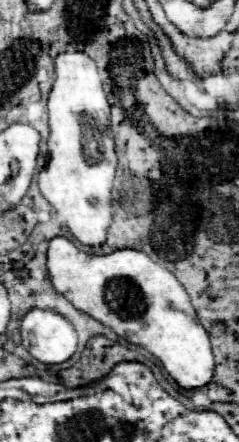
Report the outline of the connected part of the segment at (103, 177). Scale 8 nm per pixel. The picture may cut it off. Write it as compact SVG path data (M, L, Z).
M60 52L54 60L56 76L54 86L48 96L48 126L50 136L46 140L48 144L48 156L46 166L38 174L38 188L42 196L62 212L62 222L70 224L70 232L86 246L100 246L106 240L108 226L112 222L112 180L116 170L116 154L114 154L114 140L108 134L110 124L110 104L102 90L102 80L98 76L94 60L84 52Z

